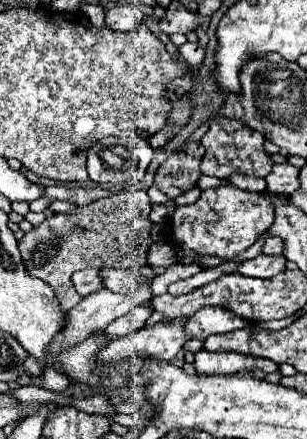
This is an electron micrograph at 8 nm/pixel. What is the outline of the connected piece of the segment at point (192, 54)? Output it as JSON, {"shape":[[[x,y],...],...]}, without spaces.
{"shape":[[[185,43],[185,45],[179,47],[179,55],[191,67],[201,65],[203,59],[205,59],[205,45],[201,45],[201,43]]]}

